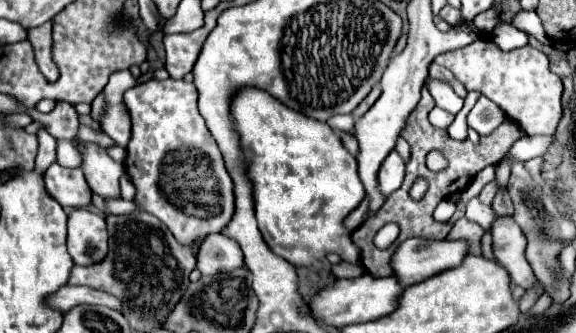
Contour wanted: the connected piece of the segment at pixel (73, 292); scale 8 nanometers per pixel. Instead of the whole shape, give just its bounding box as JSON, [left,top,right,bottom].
[48,285,124,313]

